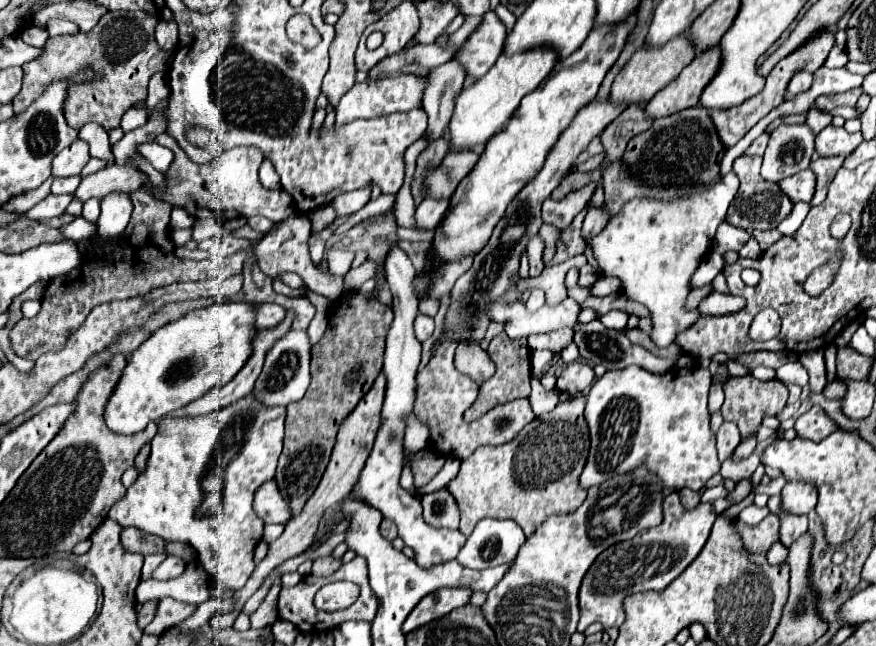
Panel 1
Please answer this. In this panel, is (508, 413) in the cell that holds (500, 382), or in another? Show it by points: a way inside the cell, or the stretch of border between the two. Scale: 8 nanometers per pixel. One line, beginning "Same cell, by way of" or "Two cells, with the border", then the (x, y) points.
Two cells, with the border (470, 422), (474, 422), (474, 420), (481, 418), (482, 416), (484, 416), (484, 414), (490, 412), (490, 410), (493, 410), (493, 407), (528, 397)

